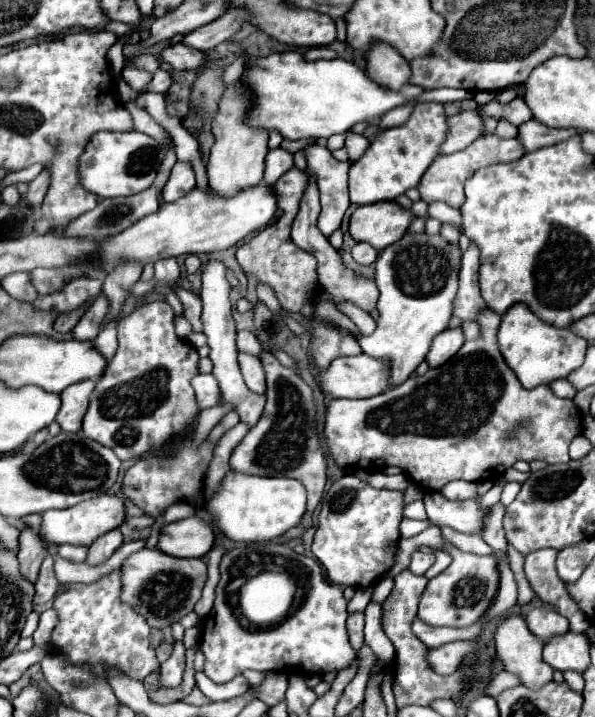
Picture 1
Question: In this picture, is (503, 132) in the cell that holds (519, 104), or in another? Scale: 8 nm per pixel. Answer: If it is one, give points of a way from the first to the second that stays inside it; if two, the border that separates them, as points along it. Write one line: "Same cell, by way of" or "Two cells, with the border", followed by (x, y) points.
Two cells, with the border (500, 118), (509, 120), (509, 123), (512, 123), (514, 124), (514, 126), (518, 127)

